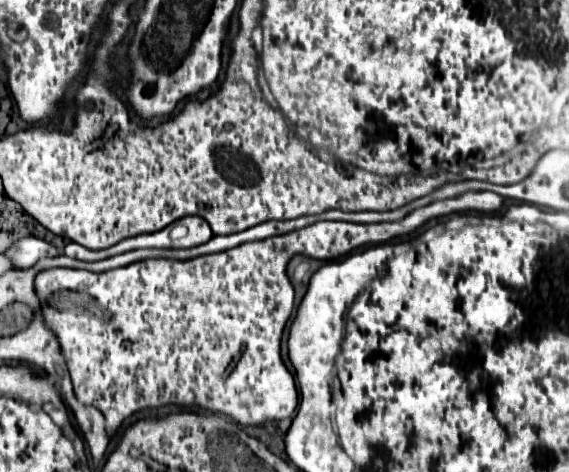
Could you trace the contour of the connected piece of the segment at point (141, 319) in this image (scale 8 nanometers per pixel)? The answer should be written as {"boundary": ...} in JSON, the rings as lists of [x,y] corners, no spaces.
{"boundary":[[[464,192],[456,198],[436,200],[396,222],[316,222],[268,240],[240,244],[232,248],[232,254],[218,252],[192,260],[142,260],[100,274],[72,268],[42,270],[34,278],[34,288],[42,304],[44,324],[56,334],[56,338],[60,334],[58,344],[68,366],[76,398],[84,406],[94,406],[104,414],[109,437],[114,436],[124,420],[135,412],[156,410],[166,404],[198,406],[212,414],[230,416],[242,426],[264,426],[292,416],[298,406],[294,376],[286,368],[280,354],[282,334],[294,310],[294,288],[286,276],[286,264],[294,254],[334,260],[358,246],[388,242],[396,236],[408,234],[438,216],[466,210],[496,212],[502,204],[504,198],[494,192]]]}

